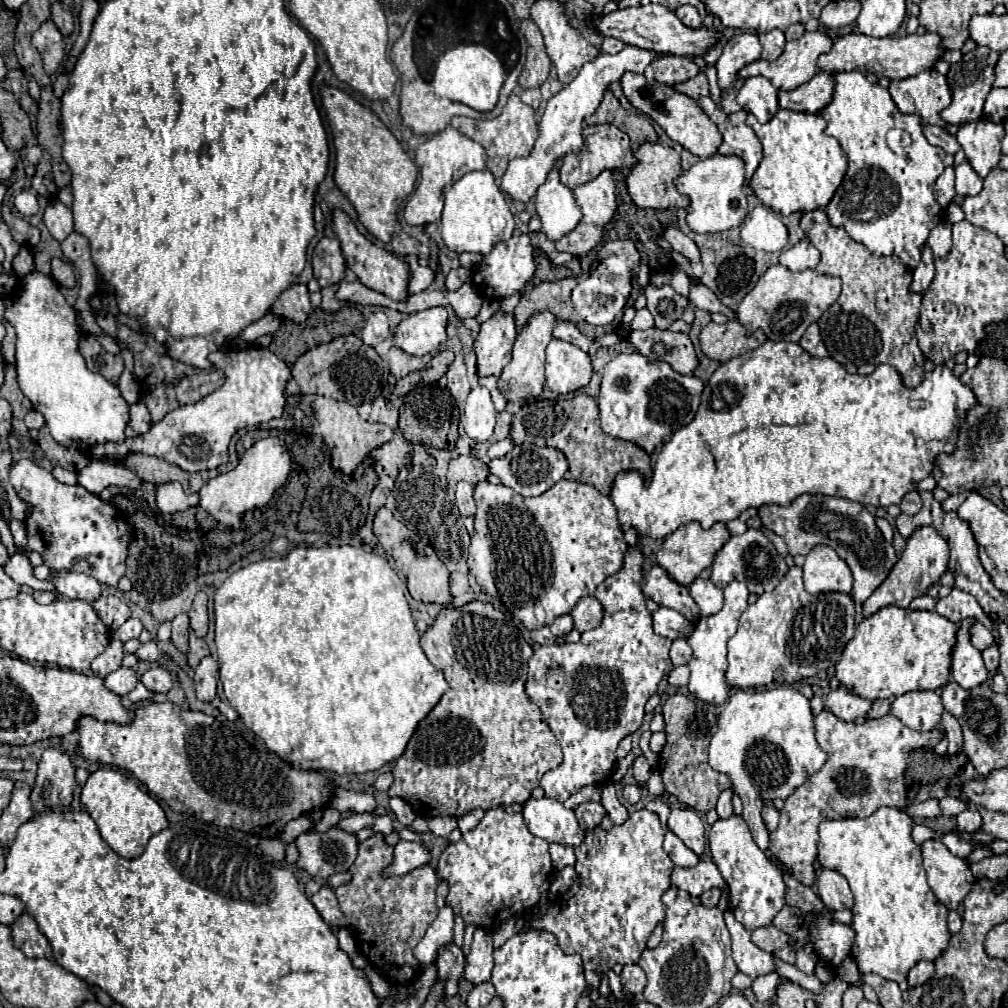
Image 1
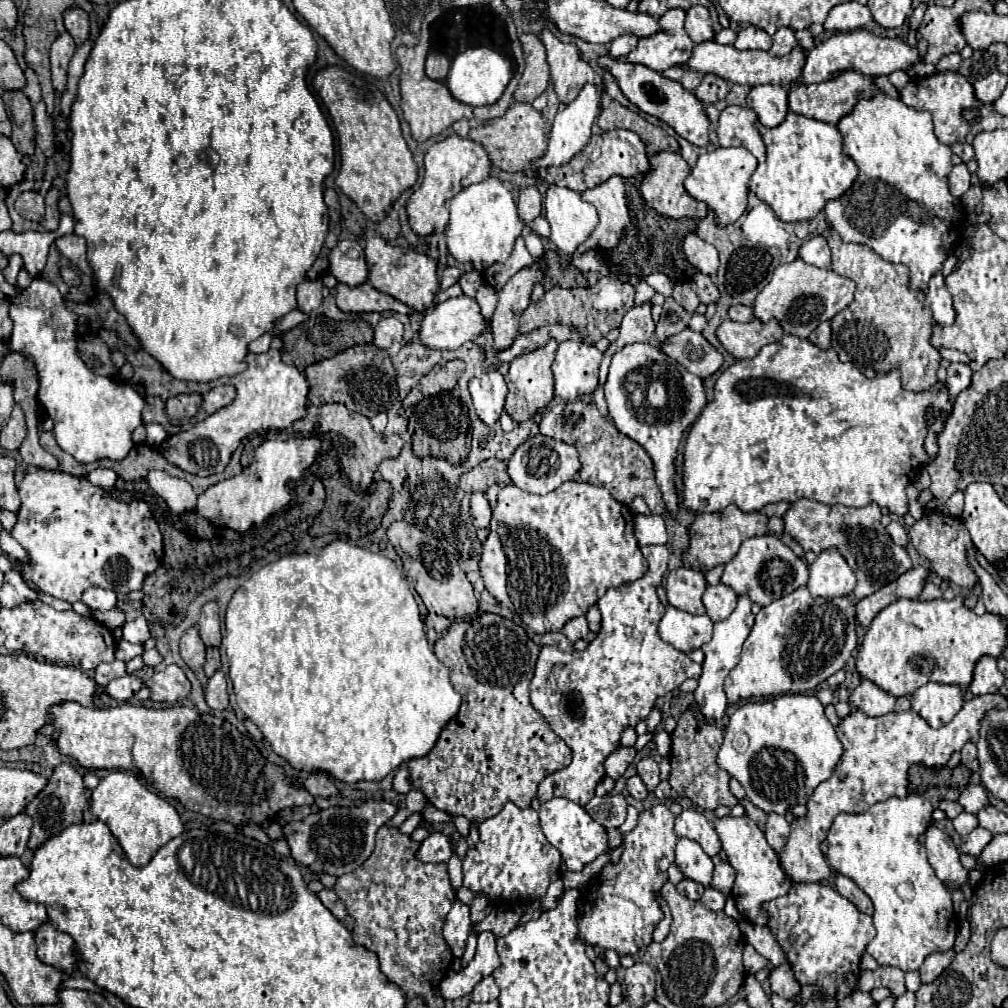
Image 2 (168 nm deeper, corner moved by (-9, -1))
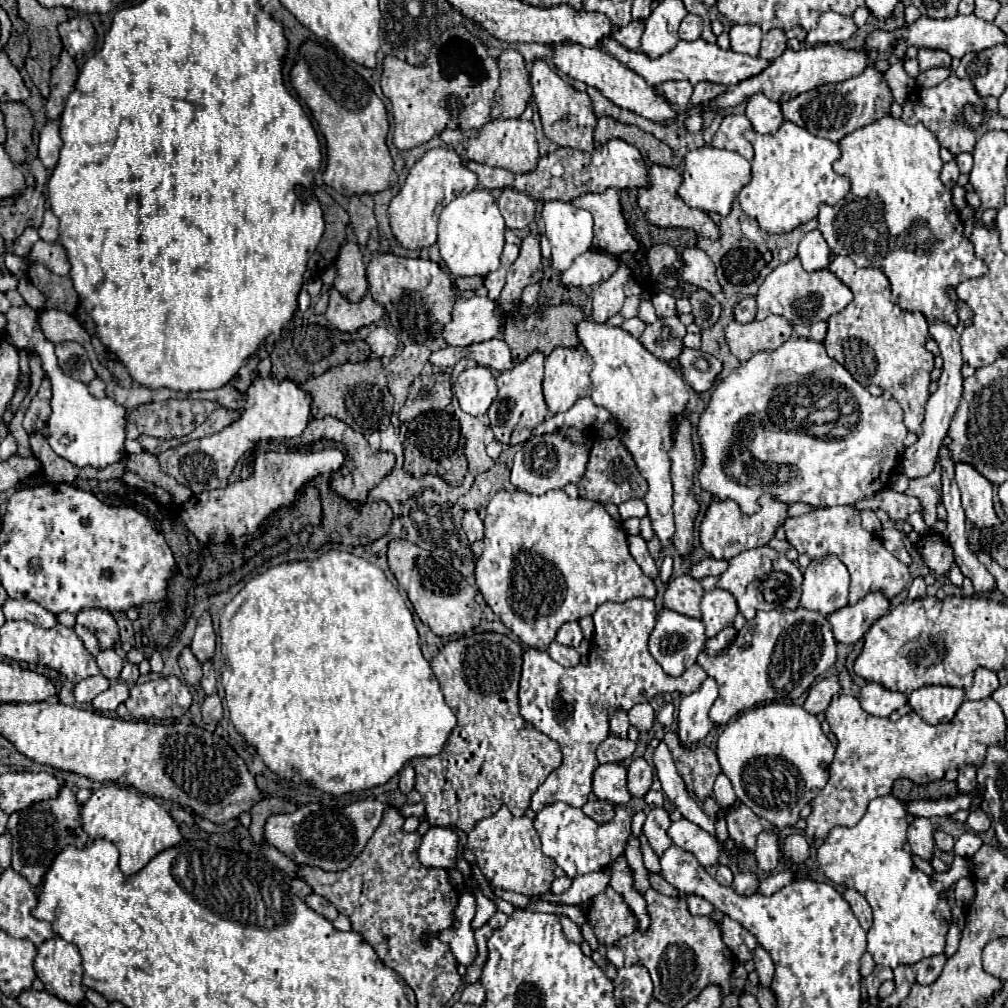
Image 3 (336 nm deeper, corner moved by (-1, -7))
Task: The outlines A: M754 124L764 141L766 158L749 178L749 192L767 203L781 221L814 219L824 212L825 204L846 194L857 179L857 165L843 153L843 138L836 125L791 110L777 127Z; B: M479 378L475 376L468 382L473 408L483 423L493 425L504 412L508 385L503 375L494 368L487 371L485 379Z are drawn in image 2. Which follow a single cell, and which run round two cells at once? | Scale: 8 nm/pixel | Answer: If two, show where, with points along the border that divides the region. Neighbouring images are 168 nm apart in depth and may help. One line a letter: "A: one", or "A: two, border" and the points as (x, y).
A: one
B: one

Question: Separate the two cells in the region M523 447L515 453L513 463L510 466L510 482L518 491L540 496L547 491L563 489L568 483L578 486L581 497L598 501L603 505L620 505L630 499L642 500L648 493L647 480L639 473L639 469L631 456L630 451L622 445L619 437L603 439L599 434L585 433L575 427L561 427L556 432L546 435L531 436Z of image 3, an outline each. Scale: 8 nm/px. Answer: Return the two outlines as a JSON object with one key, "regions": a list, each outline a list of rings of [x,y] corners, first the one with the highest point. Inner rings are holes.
{"regions":[[[[561,427],[556,431],[562,437],[574,444],[590,446],[585,473],[577,482],[578,493],[581,497],[598,501],[603,505],[620,505],[630,499],[642,500],[648,493],[647,480],[639,473],[639,469],[631,456],[630,451],[622,445],[619,437],[603,439],[599,434],[585,433],[575,427]]],[[[559,433],[531,436],[515,453],[510,466],[510,482],[518,491],[540,496],[547,491],[563,489],[568,483],[577,484],[584,475],[590,446],[574,444]]]]}

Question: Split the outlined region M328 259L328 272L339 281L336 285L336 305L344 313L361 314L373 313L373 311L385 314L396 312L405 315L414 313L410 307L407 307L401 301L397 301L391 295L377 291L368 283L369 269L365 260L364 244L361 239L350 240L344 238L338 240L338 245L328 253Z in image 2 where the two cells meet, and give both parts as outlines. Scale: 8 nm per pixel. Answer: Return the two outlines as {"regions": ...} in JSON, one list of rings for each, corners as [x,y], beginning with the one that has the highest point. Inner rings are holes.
{"regions":[[[[361,239],[338,240],[338,245],[328,253],[328,259],[328,272],[339,282],[349,287],[358,287],[368,282],[369,269]]],[[[368,282],[358,287],[349,287],[345,283],[337,283],[336,285],[336,305],[337,308],[344,313],[361,314],[361,313],[378,313],[393,314],[403,313],[410,315],[414,313],[391,295],[381,293],[373,288]]]]}

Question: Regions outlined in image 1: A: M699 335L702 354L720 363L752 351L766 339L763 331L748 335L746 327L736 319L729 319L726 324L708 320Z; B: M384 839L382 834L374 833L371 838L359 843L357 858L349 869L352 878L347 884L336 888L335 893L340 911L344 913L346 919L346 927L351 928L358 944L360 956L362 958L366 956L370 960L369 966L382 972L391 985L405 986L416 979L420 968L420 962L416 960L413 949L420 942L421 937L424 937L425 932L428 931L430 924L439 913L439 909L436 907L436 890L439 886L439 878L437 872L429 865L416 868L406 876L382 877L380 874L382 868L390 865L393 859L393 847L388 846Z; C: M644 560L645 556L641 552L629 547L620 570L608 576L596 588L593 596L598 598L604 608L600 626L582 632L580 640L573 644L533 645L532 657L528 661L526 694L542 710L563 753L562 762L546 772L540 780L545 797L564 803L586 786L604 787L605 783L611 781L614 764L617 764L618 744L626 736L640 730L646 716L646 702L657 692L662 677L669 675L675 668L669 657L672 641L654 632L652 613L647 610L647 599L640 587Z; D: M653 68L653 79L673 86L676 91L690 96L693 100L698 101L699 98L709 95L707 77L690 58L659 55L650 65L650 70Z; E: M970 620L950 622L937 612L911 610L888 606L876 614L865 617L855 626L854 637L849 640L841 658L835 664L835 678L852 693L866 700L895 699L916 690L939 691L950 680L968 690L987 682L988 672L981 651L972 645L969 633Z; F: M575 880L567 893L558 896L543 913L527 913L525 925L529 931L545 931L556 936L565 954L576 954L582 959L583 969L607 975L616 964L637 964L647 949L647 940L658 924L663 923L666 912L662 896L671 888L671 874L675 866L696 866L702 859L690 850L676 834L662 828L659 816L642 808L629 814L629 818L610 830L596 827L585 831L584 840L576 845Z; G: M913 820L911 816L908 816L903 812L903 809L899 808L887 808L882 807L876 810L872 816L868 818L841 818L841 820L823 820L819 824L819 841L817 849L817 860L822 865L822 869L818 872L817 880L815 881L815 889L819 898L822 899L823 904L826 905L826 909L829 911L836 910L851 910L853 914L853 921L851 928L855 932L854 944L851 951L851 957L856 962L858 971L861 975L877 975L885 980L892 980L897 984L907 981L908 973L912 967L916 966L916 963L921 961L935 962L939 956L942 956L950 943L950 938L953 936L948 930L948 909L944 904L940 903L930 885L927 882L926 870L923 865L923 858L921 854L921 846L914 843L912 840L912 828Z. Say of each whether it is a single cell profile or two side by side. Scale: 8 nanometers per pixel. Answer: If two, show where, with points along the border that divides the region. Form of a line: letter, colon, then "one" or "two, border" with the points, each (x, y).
A: one
B: one
C: one
D: two, border (700, 71), (686, 79), (673, 86)
E: two, border (959, 623), (955, 633), (955, 642), (951, 647), (950, 653), (949, 673), (951, 679)
F: two, border (666, 829), (662, 840), (662, 848), (675, 865)
G: two, border (822, 868), (833, 869), (845, 878), (852, 894), (851, 909)

